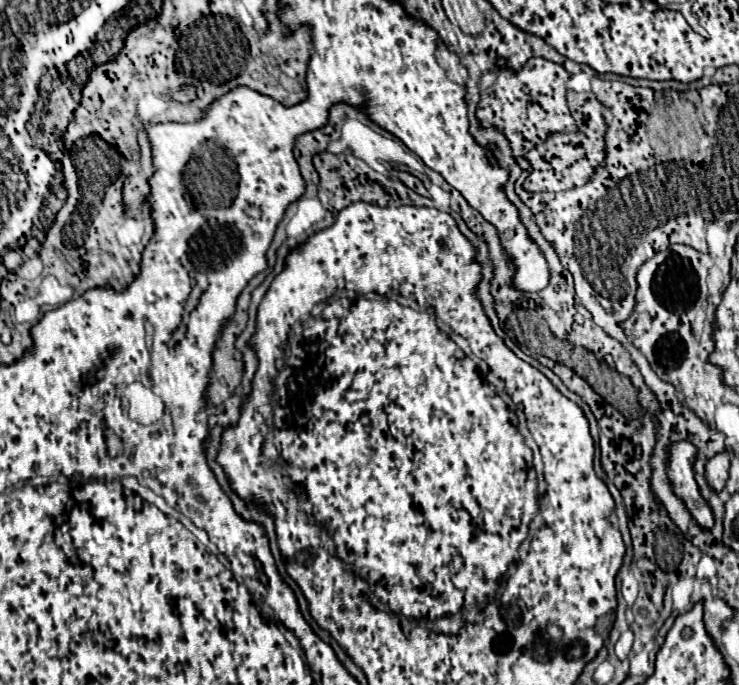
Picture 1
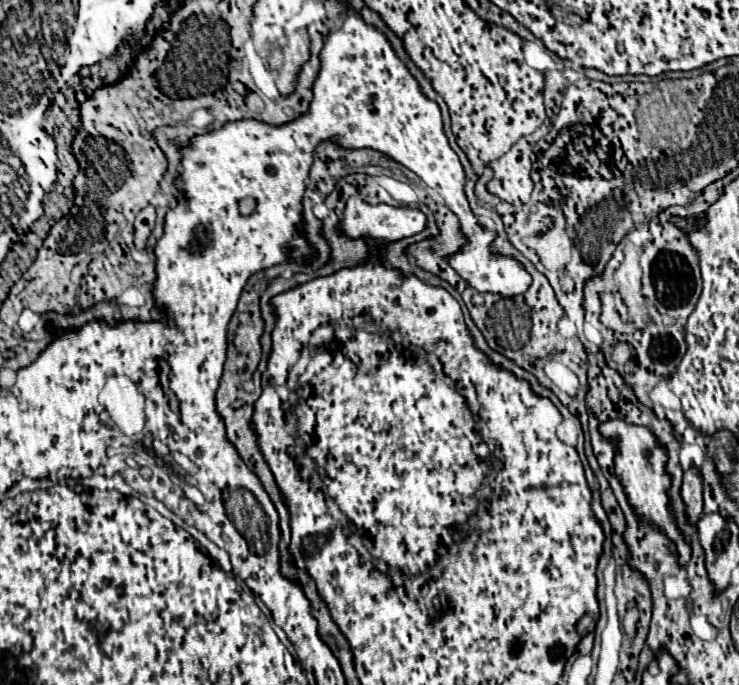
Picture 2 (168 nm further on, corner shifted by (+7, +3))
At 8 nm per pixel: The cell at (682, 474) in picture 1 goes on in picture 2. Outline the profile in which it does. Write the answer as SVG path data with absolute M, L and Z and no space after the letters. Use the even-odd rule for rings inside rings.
M611 420L601 424L601 434L603 436L615 436L619 444L619 454L615 456L615 472L627 492L627 498L631 506L635 508L635 514L655 522L677 546L679 552L679 562L685 566L691 558L691 544L685 540L681 530L677 528L677 520L671 512L671 498L669 498L669 488L671 488L671 476L667 472L667 448L659 444L655 434L649 428L643 426L631 426L625 424L623 420Z

